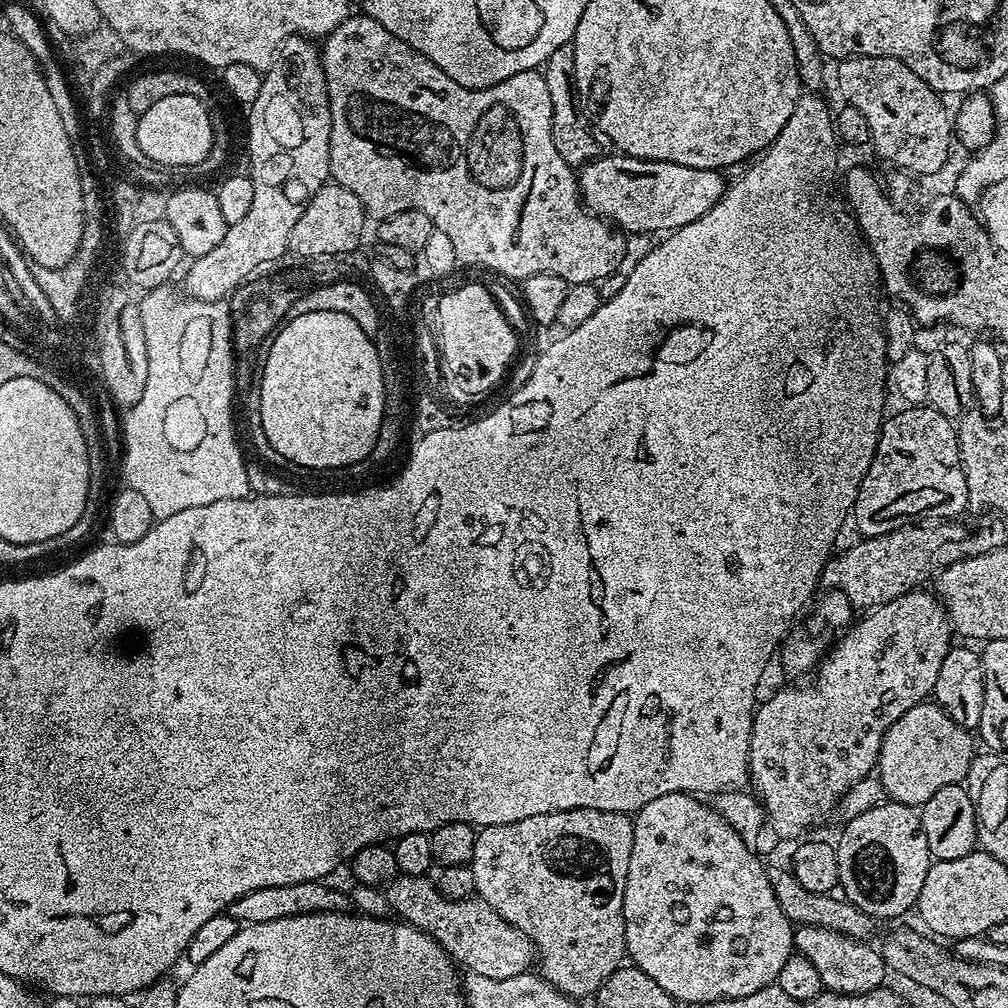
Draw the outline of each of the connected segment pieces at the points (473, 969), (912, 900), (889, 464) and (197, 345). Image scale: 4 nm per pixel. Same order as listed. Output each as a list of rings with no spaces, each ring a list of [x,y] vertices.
[[[397,874],[388,881],[383,891],[390,902],[392,912],[401,921],[412,924],[415,928],[421,928],[427,936],[433,936],[453,961],[460,966],[465,964],[468,967],[467,971],[471,974],[482,974],[484,978],[514,978],[518,974],[529,971],[537,959],[536,948],[533,946],[532,940],[526,938],[526,934],[522,934],[522,930],[510,926],[510,922],[501,918],[485,900],[479,898],[453,899],[451,896],[444,896],[428,876]]]
[[[885,802],[851,817],[847,823],[836,844],[840,875],[838,888],[843,899],[850,901],[858,910],[862,910],[868,918],[877,916],[880,920],[886,920],[900,916],[903,912],[913,911],[916,908],[916,900],[920,897],[922,882],[926,882],[930,863],[926,834],[920,825],[917,809],[907,804]]]
[[[929,406],[902,408],[881,423],[876,452],[856,495],[856,528],[864,538],[880,536],[899,516],[920,518],[916,516],[937,508],[944,518],[952,518],[948,516],[969,507],[957,425]]]
[[[164,286],[145,291],[144,300],[139,301],[148,351],[146,390],[142,390],[142,398],[127,409],[128,417],[124,420],[123,483],[146,498],[156,520],[170,518],[170,514],[178,514],[178,510],[242,498],[250,492],[246,456],[240,453],[236,432],[232,429],[234,357],[229,305],[224,300],[194,300],[170,289]]]

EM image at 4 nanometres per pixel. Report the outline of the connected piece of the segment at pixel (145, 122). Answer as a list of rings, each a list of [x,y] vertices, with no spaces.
[[[170,94],[166,98],[158,98],[154,106],[150,106],[146,111],[139,113],[138,143],[142,148],[146,158],[153,165],[169,164],[172,168],[188,168],[191,164],[200,166],[203,160],[211,152],[213,117],[208,117],[208,108],[205,101],[199,96],[190,94]]]

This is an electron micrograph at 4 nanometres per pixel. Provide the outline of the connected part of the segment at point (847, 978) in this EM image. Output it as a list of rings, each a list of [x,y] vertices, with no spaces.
[[[801,924],[794,932],[794,948],[799,955],[810,960],[814,970],[818,970],[829,992],[862,994],[885,983],[886,965],[883,955],[877,949],[875,952],[868,942],[843,936],[835,928],[826,928],[823,924]]]

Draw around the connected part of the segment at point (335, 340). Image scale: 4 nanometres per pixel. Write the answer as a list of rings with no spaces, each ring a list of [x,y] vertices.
[[[311,312],[302,314],[298,318],[287,321],[273,335],[271,339],[270,354],[266,358],[266,366],[260,383],[260,428],[268,439],[268,444],[284,460],[297,464],[300,468],[344,468],[351,469],[353,464],[360,461],[367,461],[371,448],[375,445],[379,436],[380,424],[384,416],[384,384],[383,370],[379,362],[379,354],[376,353],[376,346],[373,337],[362,330],[358,322],[346,312]]]

